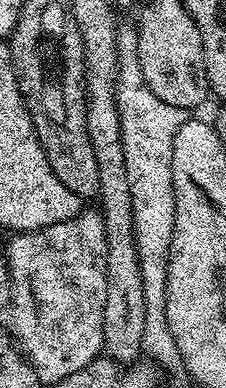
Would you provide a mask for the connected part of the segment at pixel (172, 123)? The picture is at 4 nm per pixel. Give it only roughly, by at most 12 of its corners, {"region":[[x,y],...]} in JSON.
{"region":[[116,30],[116,101],[146,315],[142,352],[184,359],[166,322],[174,134],[190,119],[150,90],[138,34]]}

